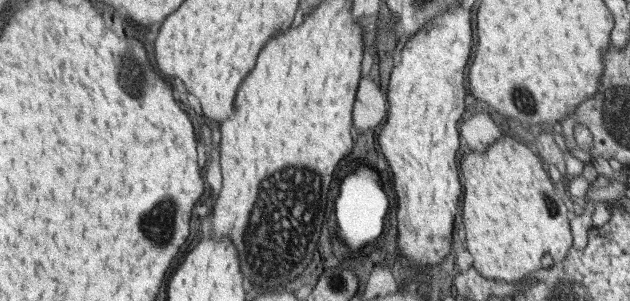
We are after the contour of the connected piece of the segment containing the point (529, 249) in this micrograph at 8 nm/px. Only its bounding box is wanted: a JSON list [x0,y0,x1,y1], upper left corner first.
[462,137,572,282]

